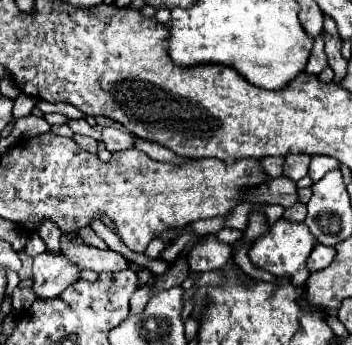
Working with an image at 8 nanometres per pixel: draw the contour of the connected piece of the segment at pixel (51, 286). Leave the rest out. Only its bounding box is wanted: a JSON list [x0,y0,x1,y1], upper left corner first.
[34,253,82,299]

